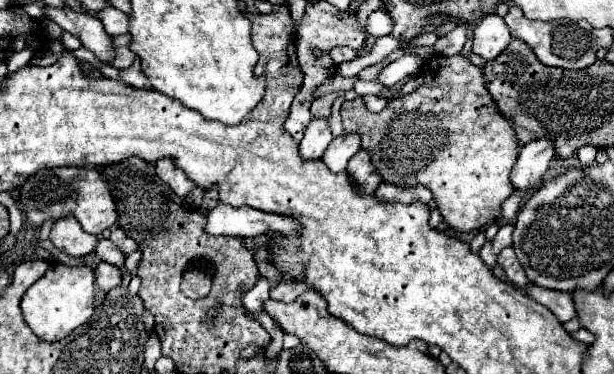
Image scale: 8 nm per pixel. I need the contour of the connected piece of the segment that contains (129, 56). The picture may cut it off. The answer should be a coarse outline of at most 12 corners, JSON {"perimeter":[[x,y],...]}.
{"perimeter":[[126,34],[114,36],[112,66],[132,66],[136,54],[128,48]]}

